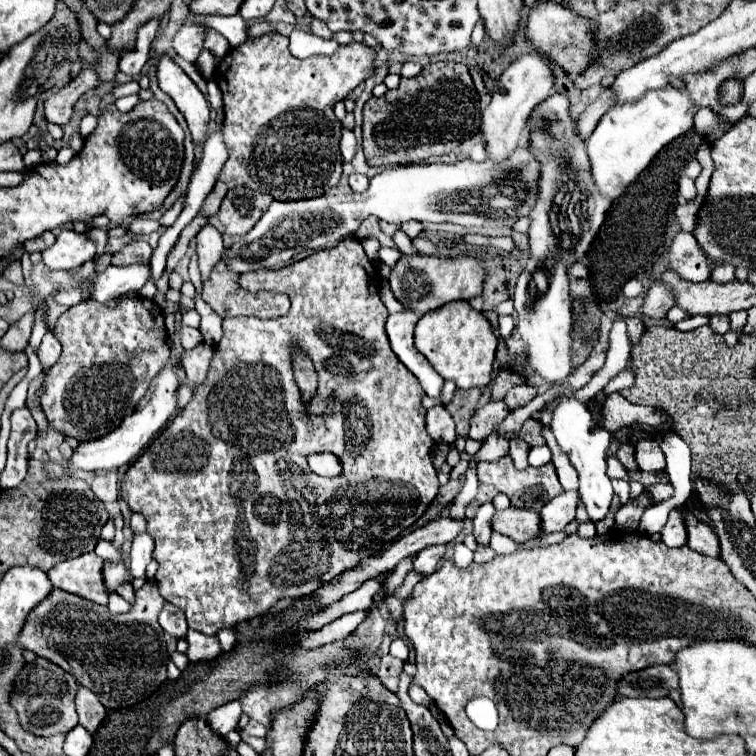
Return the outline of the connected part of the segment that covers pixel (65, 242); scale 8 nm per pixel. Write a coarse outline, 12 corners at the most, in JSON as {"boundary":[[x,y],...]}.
{"boundary":[[63,230],[43,252],[53,270],[75,270],[97,248],[87,234]]}

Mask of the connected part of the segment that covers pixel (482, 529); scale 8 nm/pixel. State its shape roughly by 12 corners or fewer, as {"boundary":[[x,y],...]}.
{"boundary":[[483,502],[473,518],[477,546],[491,538],[493,502]]}

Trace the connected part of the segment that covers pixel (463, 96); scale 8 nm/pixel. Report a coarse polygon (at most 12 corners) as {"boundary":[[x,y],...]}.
{"boundary":[[427,64],[363,106],[369,166],[415,164],[479,132],[467,66]]}

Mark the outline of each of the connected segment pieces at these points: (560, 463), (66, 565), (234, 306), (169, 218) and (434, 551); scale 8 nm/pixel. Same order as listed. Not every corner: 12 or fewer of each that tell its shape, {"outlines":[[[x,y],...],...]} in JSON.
{"outlines":[[[543,426],[543,436],[553,452],[563,490],[577,490],[579,478],[575,466],[551,434],[549,426]],[[95,552],[59,562],[55,588],[107,604],[103,560]],[[217,262],[203,300],[221,316],[277,318],[289,298],[247,292],[239,274]],[[183,198],[177,200],[177,204],[167,210],[159,222],[161,226],[169,228],[179,212],[181,212],[181,208],[183,208]],[[429,546],[417,554],[415,572],[433,574],[445,546]]]}

